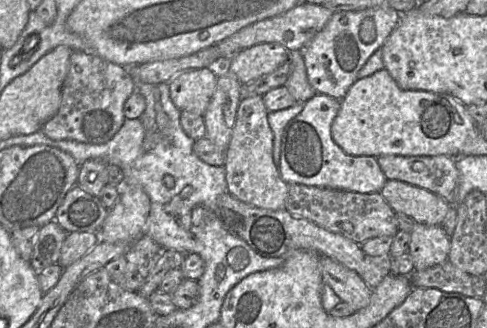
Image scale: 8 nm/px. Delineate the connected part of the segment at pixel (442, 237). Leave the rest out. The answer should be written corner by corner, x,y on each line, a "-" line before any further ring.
415,223
409,234
409,254
414,270
423,270
447,260
450,236
441,225

